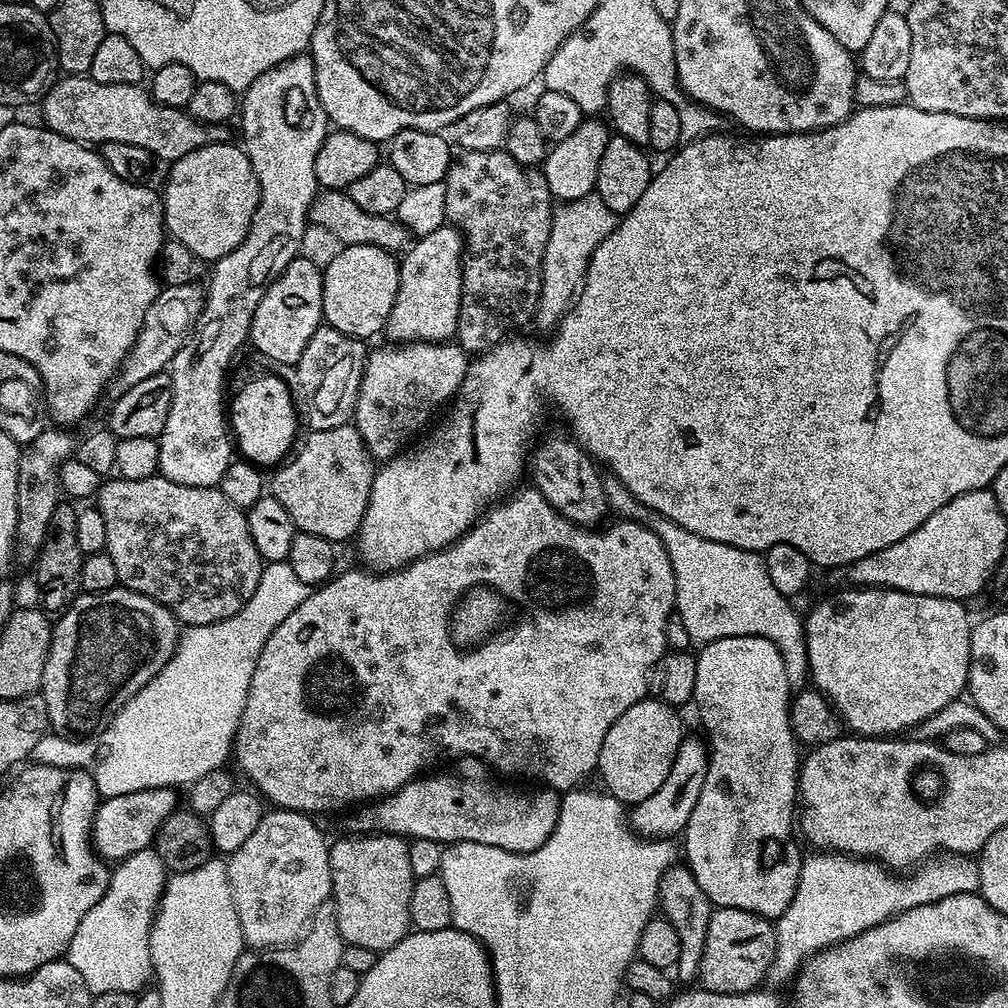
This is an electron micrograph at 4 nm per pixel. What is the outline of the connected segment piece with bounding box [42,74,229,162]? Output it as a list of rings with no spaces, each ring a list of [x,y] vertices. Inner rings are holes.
[[[68,74],[57,79],[44,93],[43,127],[89,146],[106,142],[130,142],[142,146],[157,161],[171,162],[209,142],[229,139],[228,128],[199,124],[182,108],[162,106],[140,84],[94,82],[87,74]],[[64,79],[64,80],[63,80]]]

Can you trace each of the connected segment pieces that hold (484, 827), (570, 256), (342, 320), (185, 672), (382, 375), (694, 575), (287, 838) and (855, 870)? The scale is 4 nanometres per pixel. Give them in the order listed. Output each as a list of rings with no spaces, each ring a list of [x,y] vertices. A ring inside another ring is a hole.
[[[475,756],[463,757],[457,764],[460,765],[453,772],[440,772],[437,776],[421,774],[392,795],[357,807],[348,820],[347,831],[414,840],[430,838],[445,846],[458,842],[486,842],[486,846],[498,846],[511,852],[533,852],[550,838],[560,817],[561,797],[555,791],[532,793],[507,788],[491,780],[484,761]]]
[[[595,194],[561,203],[553,211],[550,242],[546,242],[546,254],[542,258],[542,290],[534,317],[535,327],[555,329],[560,319],[570,311],[584,283],[594,250],[598,250],[617,223],[617,212],[610,210],[610,206]]]
[[[349,244],[339,249],[340,253],[327,265],[323,265],[324,285],[322,286],[323,323],[334,330],[342,330],[342,334],[369,338],[385,331],[390,310],[394,306],[394,298],[398,294],[400,281],[400,265],[393,253],[382,250],[378,246],[354,246]]]
[[[273,560],[265,563],[262,570],[262,578],[258,578],[258,590],[254,590],[250,602],[246,602],[246,606],[242,606],[242,610],[238,610],[238,614],[234,614],[225,620],[210,622],[209,624],[193,624],[185,627],[180,633],[179,640],[176,642],[176,652],[170,658],[170,662],[166,662],[164,669],[145,688],[138,690],[138,694],[131,696],[117,710],[116,717],[101,732],[83,738],[42,739],[38,742],[38,746],[34,746],[31,759],[37,764],[49,764],[50,766],[58,766],[59,768],[80,768],[82,771],[88,772],[94,782],[97,793],[104,798],[117,796],[118,794],[134,794],[134,790],[146,790],[147,788],[179,789],[181,787],[180,784],[190,786],[198,778],[202,778],[202,774],[210,774],[210,770],[225,767],[229,763],[230,753],[234,748],[236,731],[240,725],[242,710],[246,706],[246,694],[250,690],[250,678],[254,678],[254,666],[258,662],[262,646],[266,646],[266,642],[273,630],[278,626],[282,626],[282,622],[286,622],[286,618],[290,618],[290,614],[294,614],[294,610],[298,610],[298,606],[302,606],[302,602],[308,597],[309,591],[309,585],[302,583],[295,576],[294,570],[289,566],[287,560]]]
[[[404,342],[399,346],[388,347],[392,348],[373,347],[369,351],[354,413],[354,423],[358,434],[362,434],[362,442],[368,447],[368,453],[376,462],[395,458],[398,453],[405,451],[421,435],[419,432],[424,427],[427,429],[433,423],[432,415],[440,407],[443,409],[462,386],[462,378],[470,363],[469,353],[465,352],[456,342],[441,342],[439,344]]]
[[[660,522],[655,525],[655,532],[666,546],[666,554],[670,558],[670,566],[674,570],[676,583],[675,615],[679,624],[690,634],[692,644],[703,646],[718,638],[734,638],[735,636],[761,636],[770,638],[778,646],[782,658],[786,662],[788,682],[793,689],[800,690],[809,683],[808,655],[804,645],[804,620],[791,608],[789,597],[778,594],[774,582],[770,582],[770,574],[766,574],[766,562],[759,552],[742,550],[734,546],[726,546],[722,542],[714,542],[710,538],[702,538],[690,530],[677,524]]]
[[[269,811],[258,822],[258,830],[227,857],[230,890],[249,949],[275,950],[295,944],[318,906],[332,895],[330,844],[312,820],[302,812]]]
[[[820,850],[812,855],[816,856],[803,857],[794,898],[790,898],[790,906],[786,906],[786,910],[775,921],[774,961],[767,971],[765,983],[776,988],[782,988],[787,981],[793,981],[804,961],[824,948],[843,944],[864,933],[866,929],[872,929],[884,920],[894,918],[914,906],[926,906],[954,894],[980,891],[980,866],[972,858],[932,858],[921,863],[911,874],[905,875],[908,876],[905,880],[899,880],[896,877],[899,875],[890,874],[889,869],[867,858],[857,858],[831,850]]]

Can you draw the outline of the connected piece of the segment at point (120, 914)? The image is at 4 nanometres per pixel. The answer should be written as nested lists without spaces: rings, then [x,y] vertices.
[[[159,858],[144,859],[135,861],[136,872],[130,873],[129,876],[109,875],[106,894],[102,894],[102,898],[98,898],[98,902],[90,906],[90,910],[86,910],[86,916],[79,922],[71,939],[66,959],[82,976],[93,995],[106,993],[107,990],[139,993],[147,985],[145,983],[153,979],[149,934],[156,917],[156,905],[160,903],[160,895],[164,892],[166,869]]]

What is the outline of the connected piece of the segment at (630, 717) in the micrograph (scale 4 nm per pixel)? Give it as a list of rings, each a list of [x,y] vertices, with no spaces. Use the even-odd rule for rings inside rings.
[[[645,698],[630,706],[630,710],[616,719],[610,730],[606,730],[606,738],[602,738],[598,776],[604,779],[603,787],[608,795],[625,806],[635,806],[650,798],[650,794],[666,782],[682,739],[680,716],[676,712],[679,711],[671,704]]]

